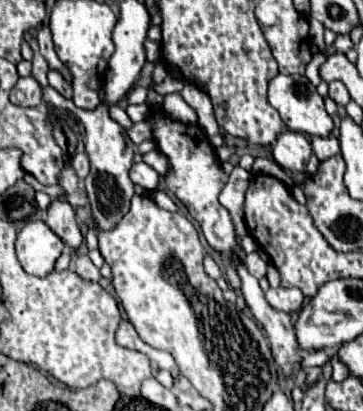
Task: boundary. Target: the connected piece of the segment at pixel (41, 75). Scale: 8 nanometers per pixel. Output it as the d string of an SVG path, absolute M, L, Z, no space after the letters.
M31 40L31 48L33 48L33 78L41 84L41 88L47 86L47 60L41 56L37 40Z

